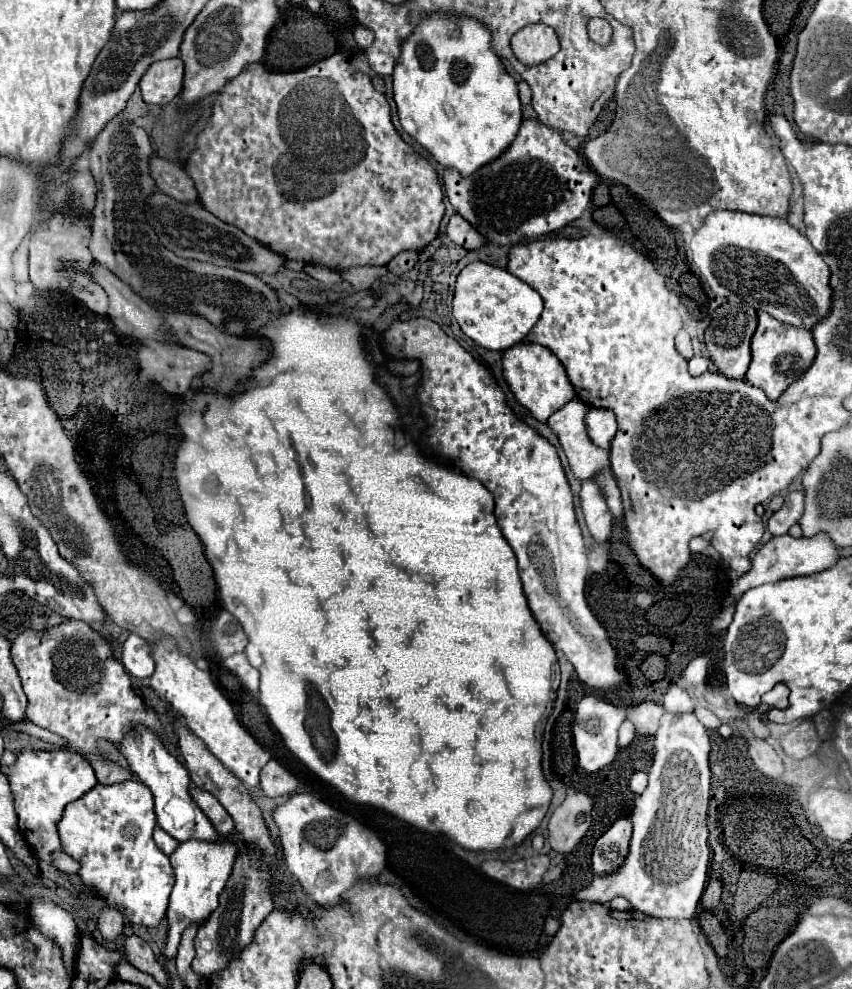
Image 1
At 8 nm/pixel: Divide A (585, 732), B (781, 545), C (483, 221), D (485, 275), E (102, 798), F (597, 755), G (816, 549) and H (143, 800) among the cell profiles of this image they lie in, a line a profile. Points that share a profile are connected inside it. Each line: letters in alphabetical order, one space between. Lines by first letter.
A F
B G
C
D
E H

